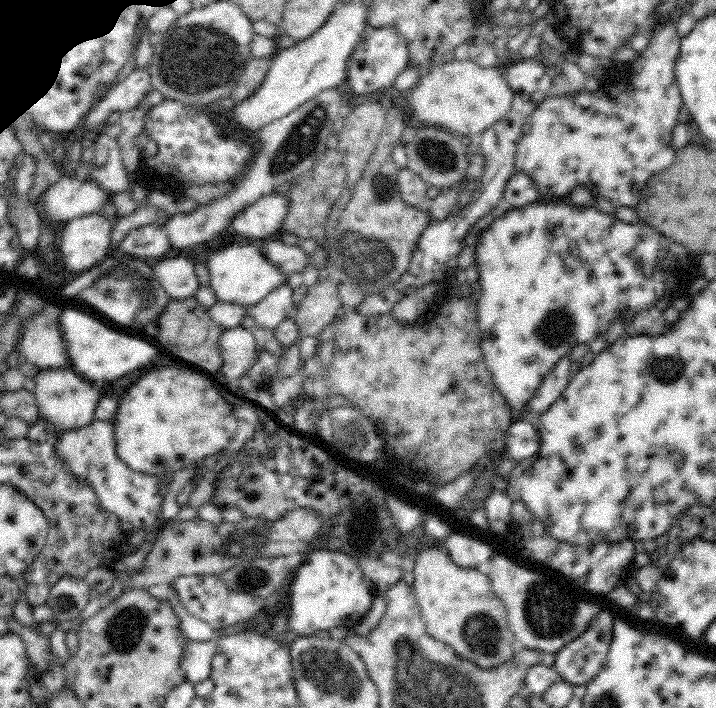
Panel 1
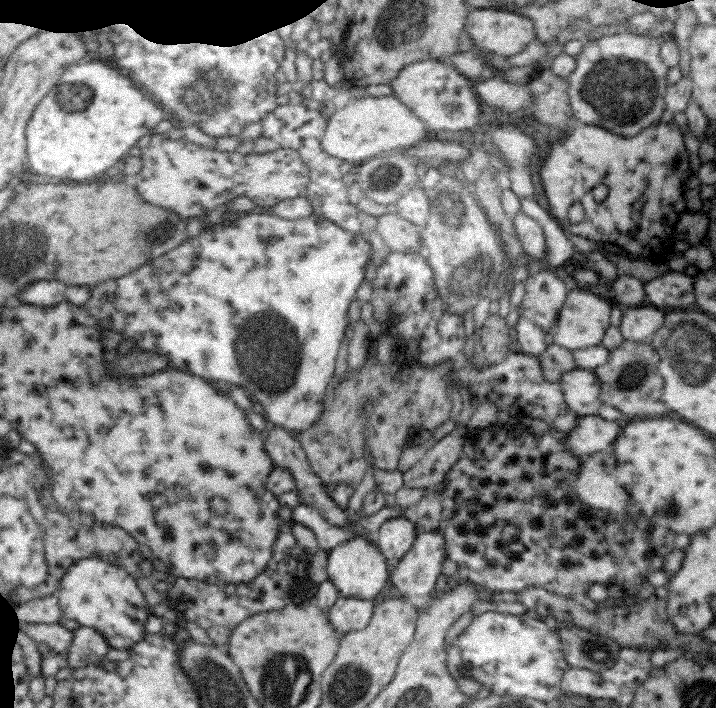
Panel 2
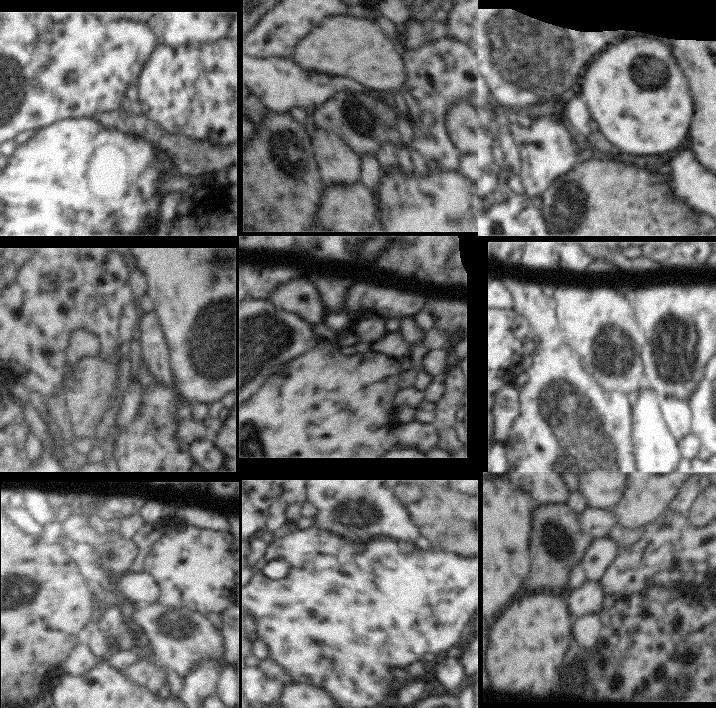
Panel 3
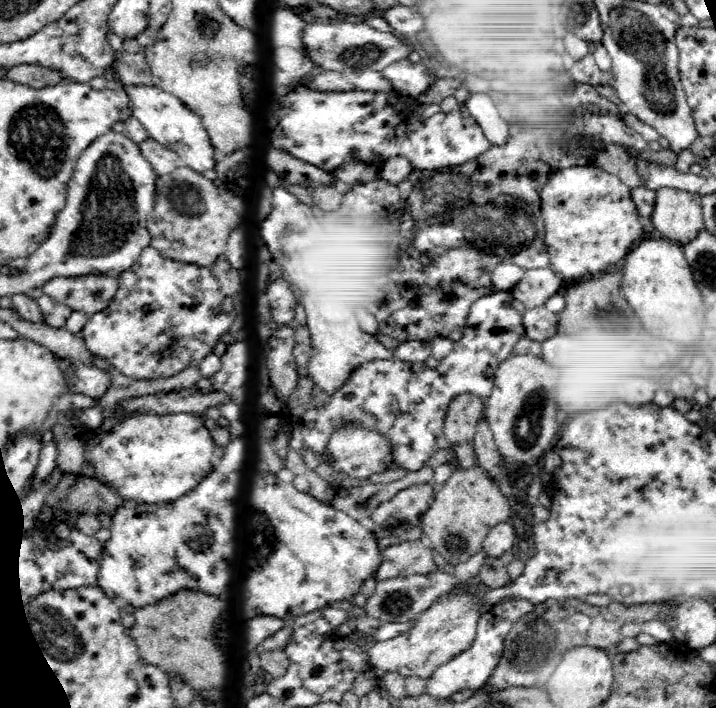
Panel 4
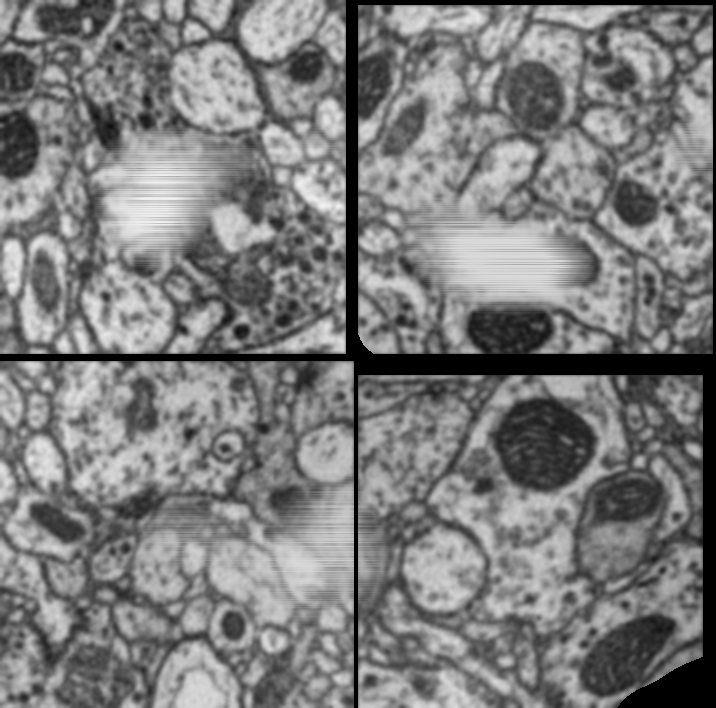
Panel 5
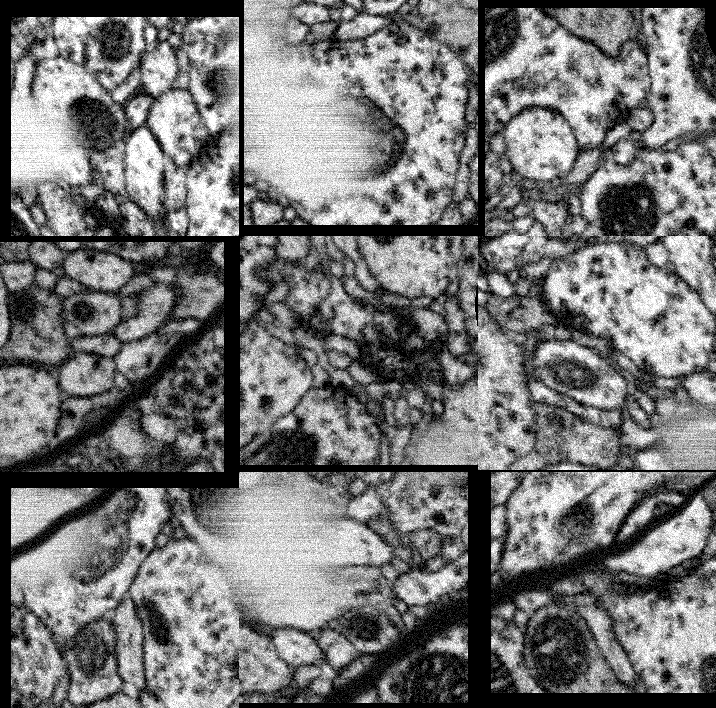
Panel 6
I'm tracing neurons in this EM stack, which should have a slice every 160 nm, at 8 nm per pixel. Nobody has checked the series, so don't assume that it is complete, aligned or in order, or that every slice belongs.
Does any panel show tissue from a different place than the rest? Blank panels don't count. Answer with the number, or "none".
none

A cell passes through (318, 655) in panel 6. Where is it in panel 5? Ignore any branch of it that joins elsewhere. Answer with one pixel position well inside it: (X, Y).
(194, 557)

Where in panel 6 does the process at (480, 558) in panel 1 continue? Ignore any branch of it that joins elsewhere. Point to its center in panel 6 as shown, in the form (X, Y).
(159, 69)

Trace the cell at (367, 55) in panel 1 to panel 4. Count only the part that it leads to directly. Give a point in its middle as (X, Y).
(470, 668)

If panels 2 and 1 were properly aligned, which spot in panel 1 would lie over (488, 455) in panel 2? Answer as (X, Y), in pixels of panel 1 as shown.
(307, 417)

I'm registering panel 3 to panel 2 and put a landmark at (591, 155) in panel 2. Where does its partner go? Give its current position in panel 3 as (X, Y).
(388, 579)

